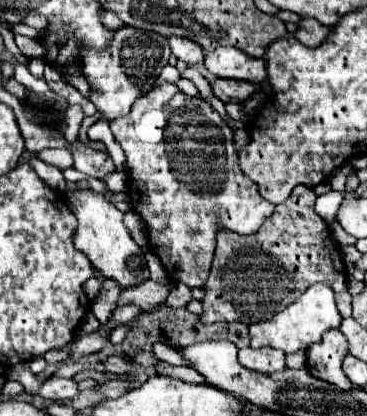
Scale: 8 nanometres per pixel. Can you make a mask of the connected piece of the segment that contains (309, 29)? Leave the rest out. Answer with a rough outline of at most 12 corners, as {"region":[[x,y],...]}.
{"region":[[303,18],[295,38],[305,46],[319,46],[331,26]]}

